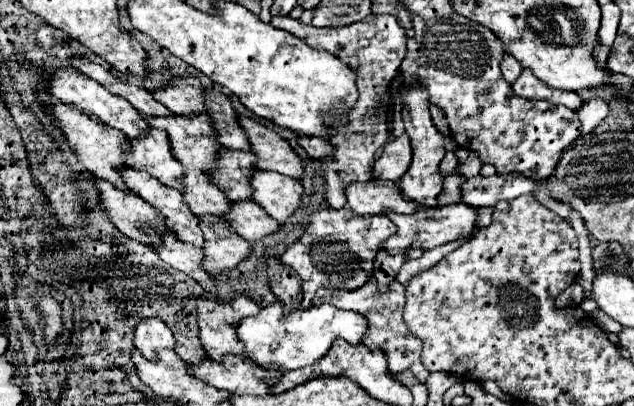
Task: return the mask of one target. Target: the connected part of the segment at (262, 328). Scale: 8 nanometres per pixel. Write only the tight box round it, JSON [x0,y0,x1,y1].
[237,302,367,370]

